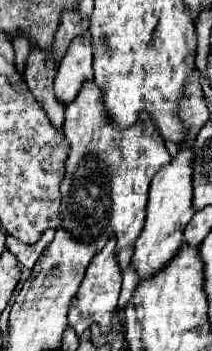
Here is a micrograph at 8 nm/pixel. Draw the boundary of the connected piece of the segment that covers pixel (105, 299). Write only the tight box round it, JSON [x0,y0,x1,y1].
[67,237,122,335]

